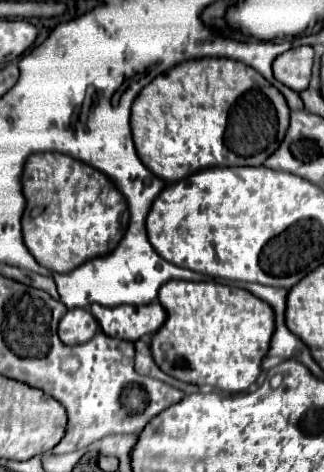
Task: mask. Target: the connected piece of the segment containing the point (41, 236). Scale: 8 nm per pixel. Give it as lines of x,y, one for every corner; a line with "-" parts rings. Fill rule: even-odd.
34,153
22,175
26,211
22,217
24,245
32,257
54,273
70,273
86,261
104,257
124,237
130,211
124,195
98,169
62,153

